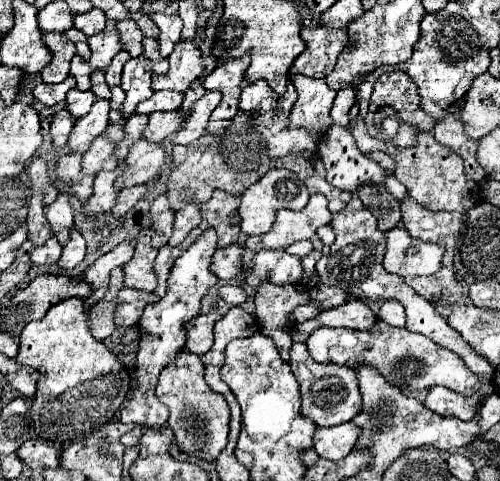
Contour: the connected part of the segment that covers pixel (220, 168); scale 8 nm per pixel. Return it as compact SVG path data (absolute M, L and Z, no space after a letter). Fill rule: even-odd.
M239 113L235 117L235 121L223 133L203 135L201 139L197 139L191 145L173 147L173 171L171 171L169 183L167 183L167 197L169 197L171 207L177 211L187 203L197 203L197 205L205 203L213 195L215 189L223 189L231 195L241 195L249 185L259 181L269 169L285 167L299 175L299 179L309 187L311 195L321 193L327 199L341 199L347 203L351 199L351 193L339 191L325 181L323 163L319 161L319 157L315 153L313 153L313 163L311 163L311 159L307 159L301 153L289 153L285 157L271 159L267 153L265 139L253 127L251 117L247 117L245 113ZM313 163L317 163L317 169L313 167Z

